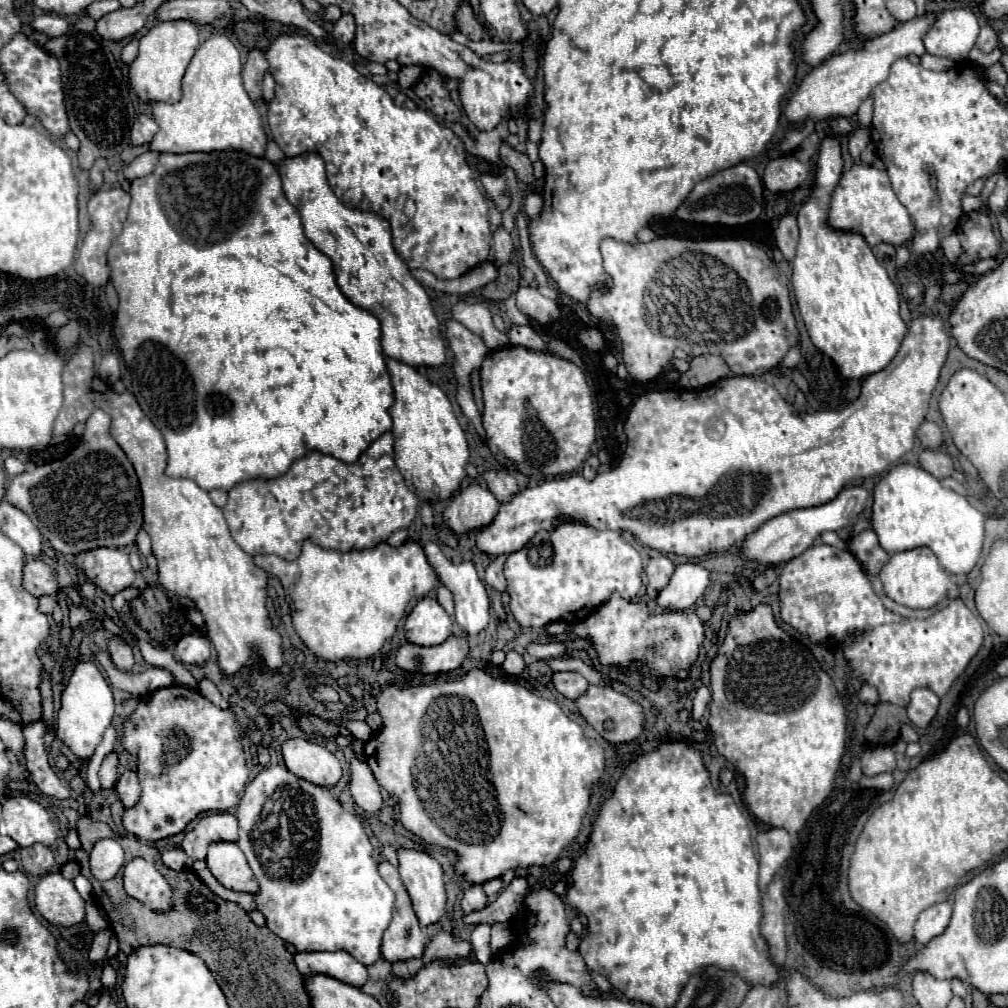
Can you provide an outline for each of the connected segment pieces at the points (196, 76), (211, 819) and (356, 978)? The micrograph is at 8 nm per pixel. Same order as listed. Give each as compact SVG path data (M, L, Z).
M225 34L209 36L191 58L183 76L183 96L179 102L149 102L159 132L151 140L155 152L211 152L211 150L247 150L263 156L267 134L257 106L247 96L241 82L241 56L237 46Z
M229 812L205 816L191 832L185 834L181 848L191 860L203 860L211 842L237 842L237 828L237 818Z
M297 952L295 954L297 970L307 974L327 974L351 986L363 986L367 982L367 968L365 964L357 962L349 952Z

